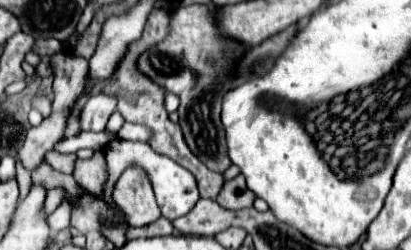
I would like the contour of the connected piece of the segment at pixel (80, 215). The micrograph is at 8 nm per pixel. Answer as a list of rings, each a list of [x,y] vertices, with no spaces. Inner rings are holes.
[[[84,191],[80,205],[72,209],[72,221],[70,225],[76,227],[80,233],[88,233],[88,231],[100,231],[100,223],[98,223],[98,215],[108,215],[112,219],[112,213],[106,211],[106,203],[102,201],[102,197],[92,197],[90,193]]]

